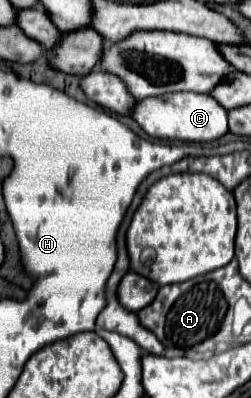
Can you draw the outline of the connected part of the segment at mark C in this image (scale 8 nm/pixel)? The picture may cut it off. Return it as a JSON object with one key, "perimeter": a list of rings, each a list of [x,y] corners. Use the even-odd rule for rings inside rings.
{"perimeter":[[[180,92],[180,94],[164,94],[160,98],[144,98],[132,108],[132,118],[138,126],[160,140],[180,140],[180,142],[210,142],[228,132],[226,110],[210,96],[196,92]]]}

